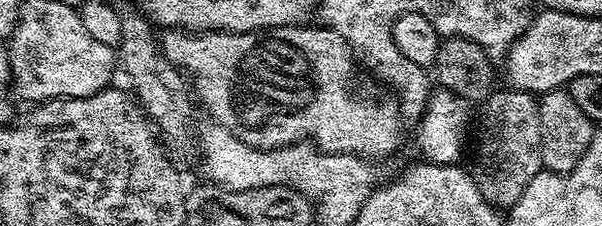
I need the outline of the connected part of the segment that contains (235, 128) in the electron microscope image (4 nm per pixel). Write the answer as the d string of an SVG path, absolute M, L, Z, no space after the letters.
M293 24L291 26L270 26L267 30L247 30L241 34L232 34L229 30L206 30L203 32L193 32L191 30L178 30L175 28L168 28L159 35L160 46L164 50L166 60L170 60L170 64L174 64L176 69L183 72L190 79L191 89L194 91L195 97L202 105L208 109L208 114L213 119L211 120L215 125L221 126L226 132L230 132L234 136L238 136L238 140L242 140L248 146L253 146L259 150L277 150L280 146L292 146L295 142L302 142L305 140L314 140L315 145L319 149L325 150L328 154L356 154L359 158L366 158L369 160L377 160L376 158L388 158L400 146L400 122L402 123L402 115L400 112L399 101L391 93L380 94L375 98L372 94L360 94L360 86L356 83L356 66L358 70L358 59L352 52L352 46L342 36L338 36L338 32L334 32L329 26L323 24L315 24L316 26L304 26L308 24Z

